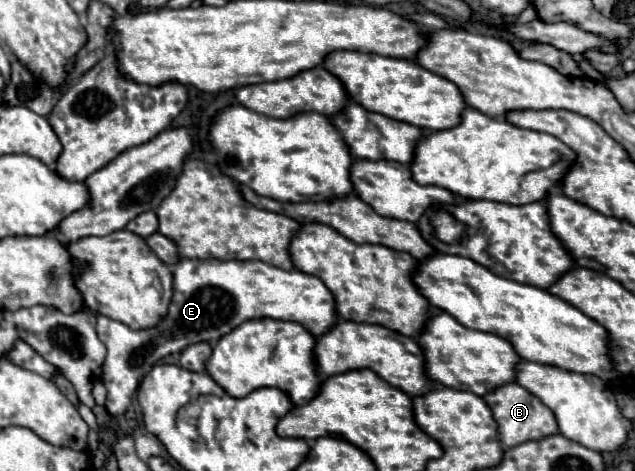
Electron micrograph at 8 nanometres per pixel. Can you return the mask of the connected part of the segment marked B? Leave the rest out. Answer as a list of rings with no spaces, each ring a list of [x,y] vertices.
[[[509,382],[509,384],[495,388],[493,392],[487,392],[483,396],[483,400],[491,408],[493,418],[499,426],[499,440],[501,440],[503,448],[513,448],[521,442],[539,440],[539,438],[545,438],[545,436],[559,432],[553,412],[537,396],[533,396],[531,392],[521,388],[517,382]]]

